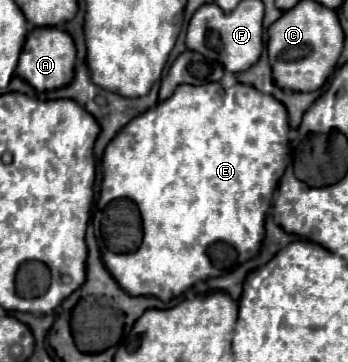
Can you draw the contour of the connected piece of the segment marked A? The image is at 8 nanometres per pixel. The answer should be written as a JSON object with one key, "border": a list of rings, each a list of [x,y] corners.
{"border":[[[34,27],[26,35],[26,43],[20,53],[16,75],[26,79],[36,91],[52,91],[72,81],[74,59],[76,59],[76,47],[74,47],[72,37],[66,31],[58,27]]]}

